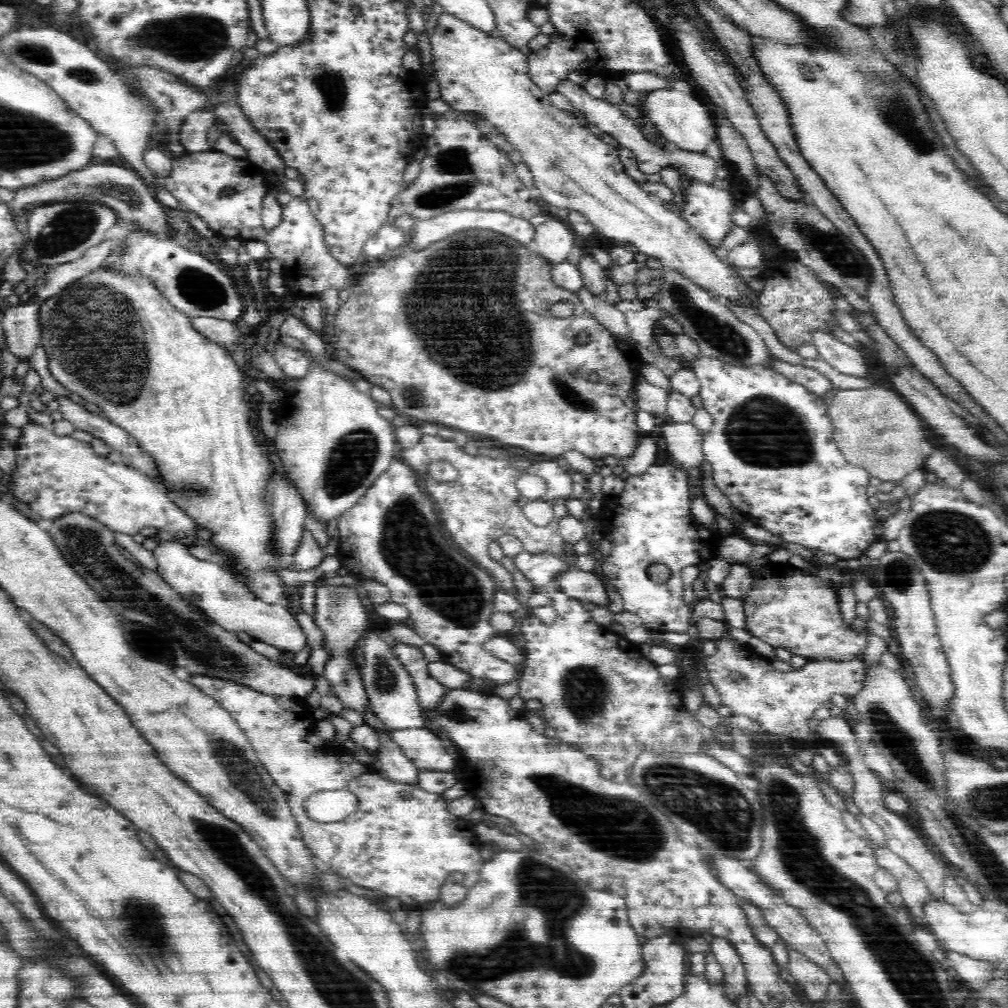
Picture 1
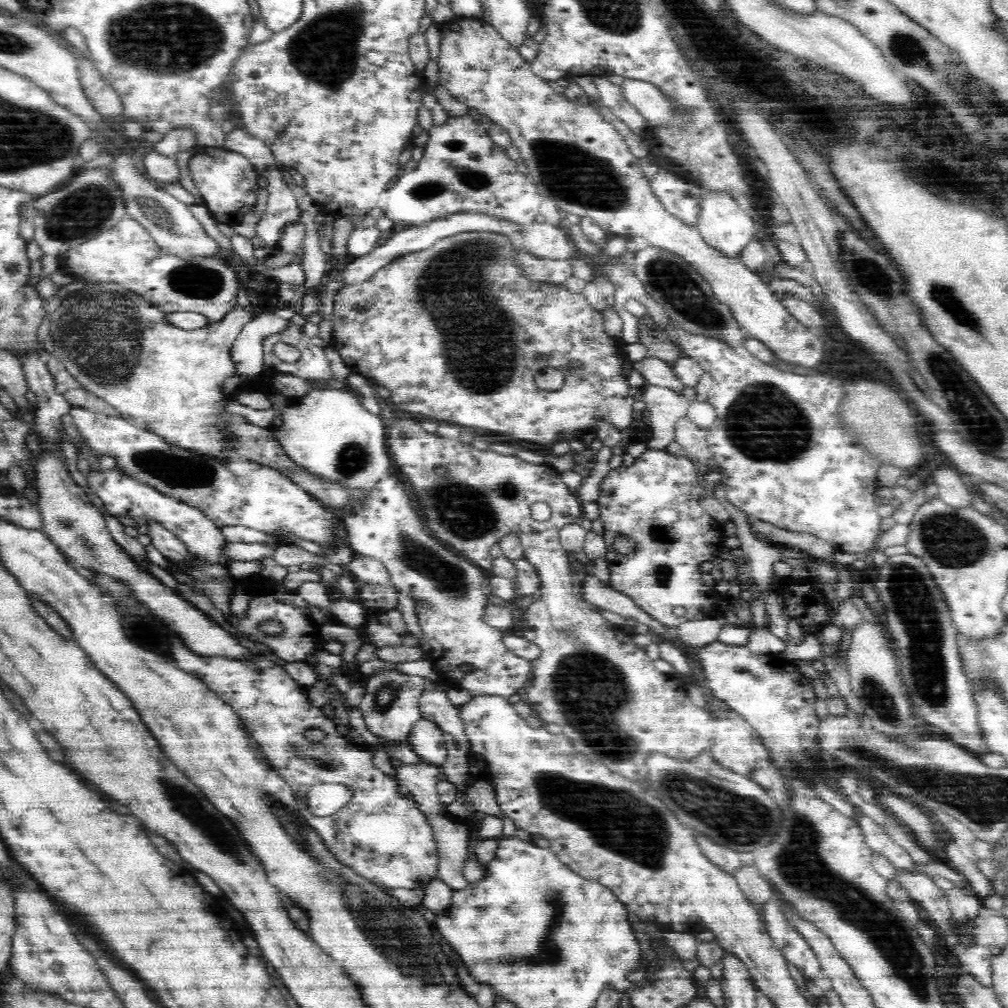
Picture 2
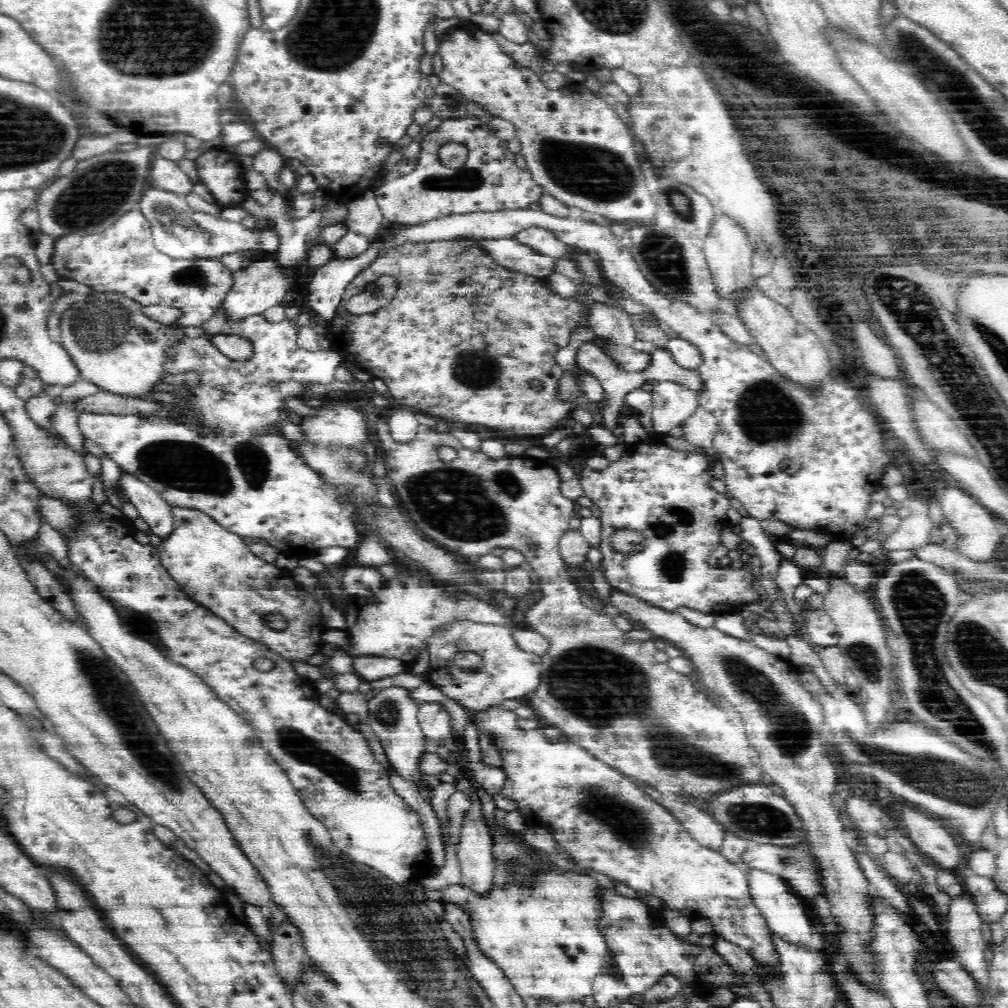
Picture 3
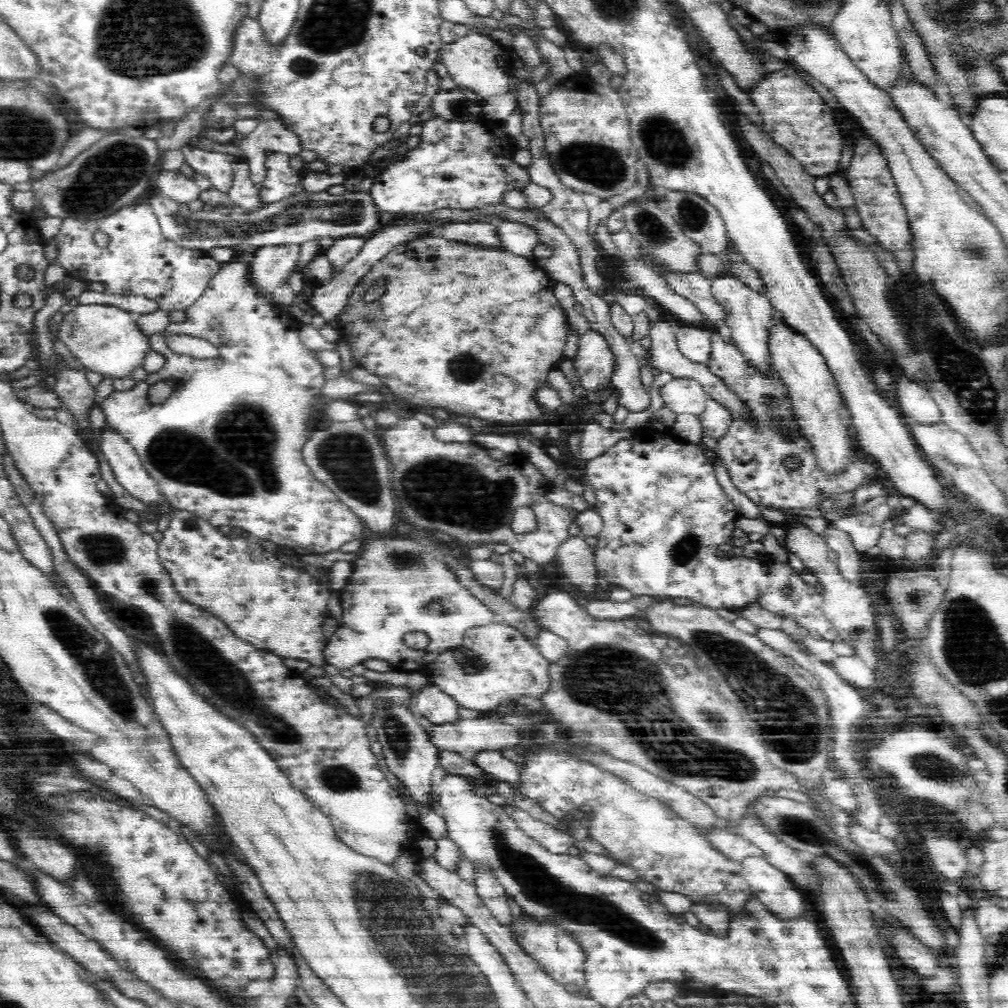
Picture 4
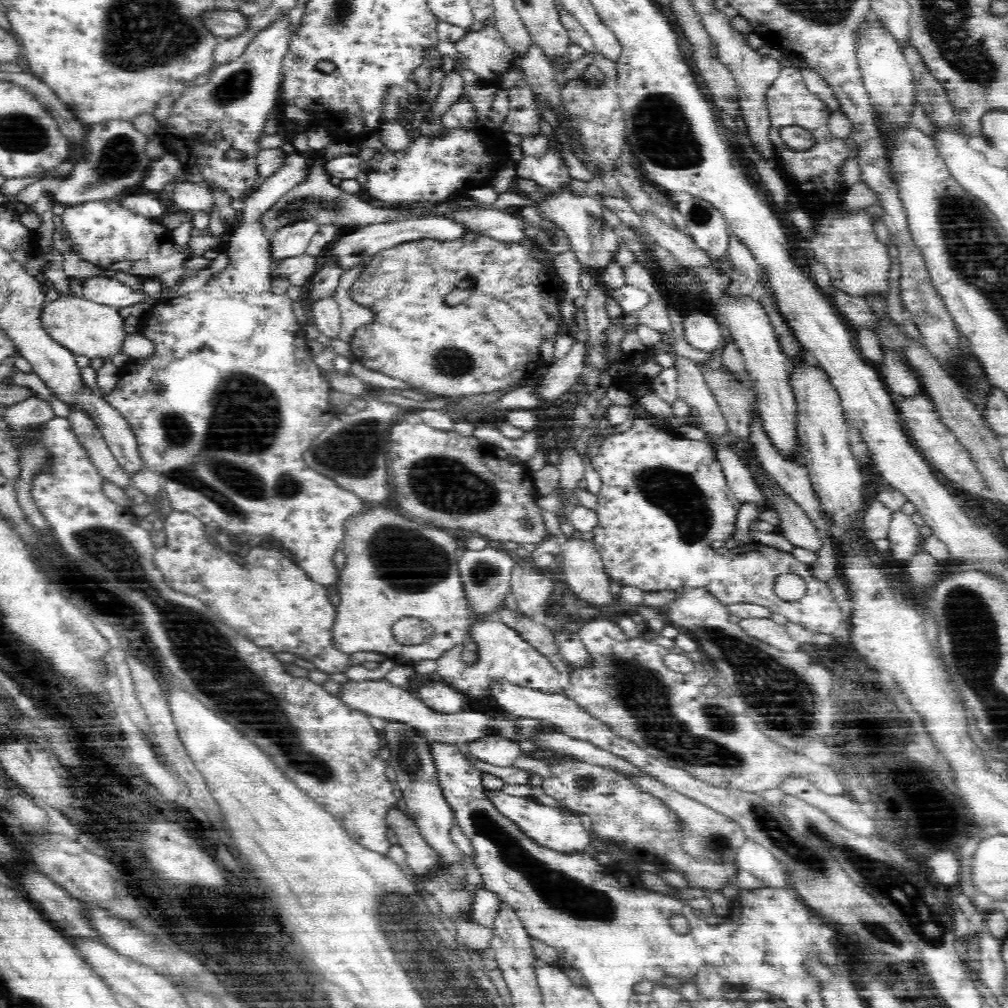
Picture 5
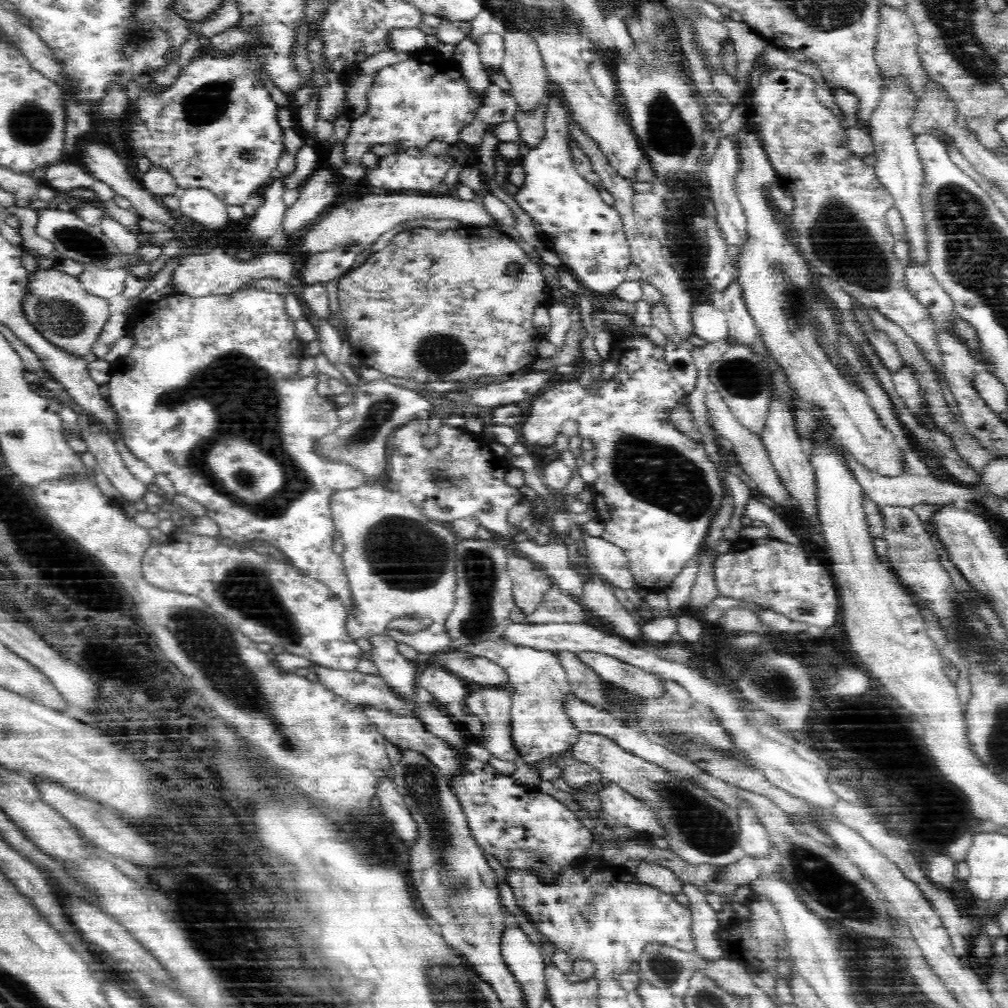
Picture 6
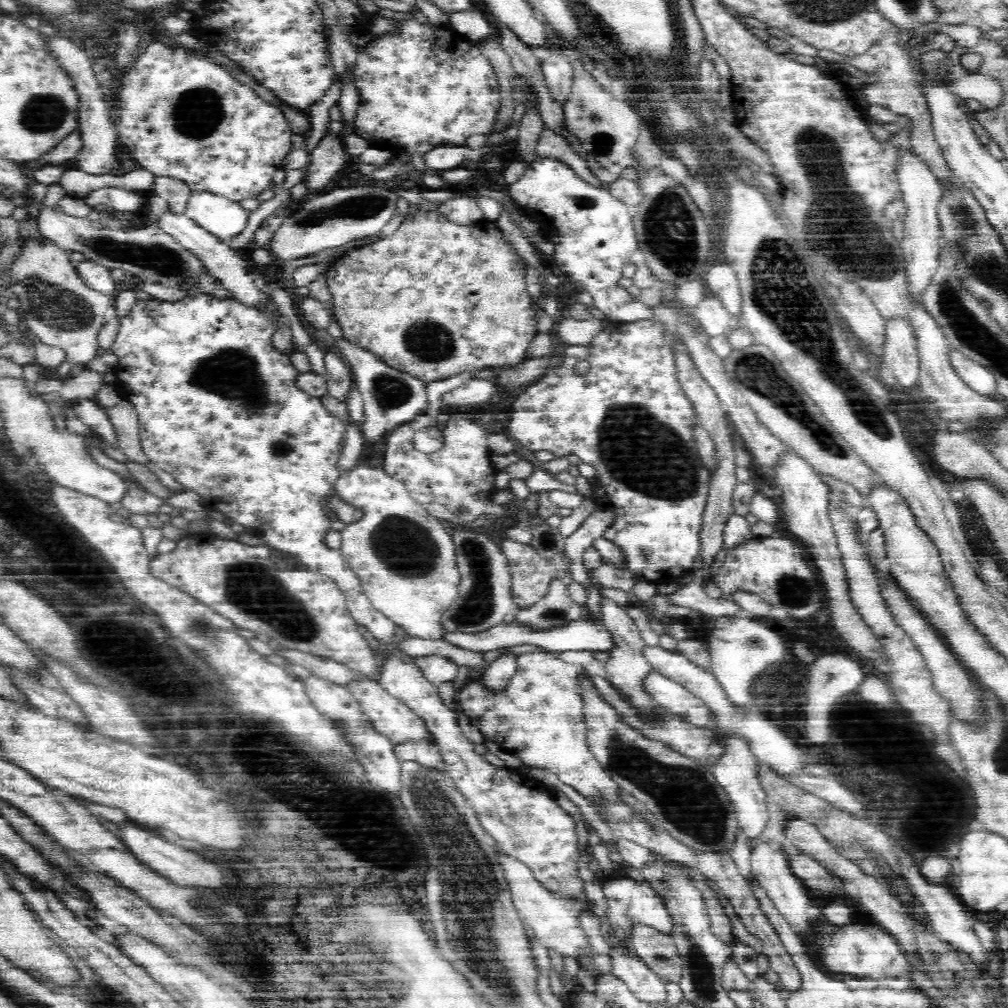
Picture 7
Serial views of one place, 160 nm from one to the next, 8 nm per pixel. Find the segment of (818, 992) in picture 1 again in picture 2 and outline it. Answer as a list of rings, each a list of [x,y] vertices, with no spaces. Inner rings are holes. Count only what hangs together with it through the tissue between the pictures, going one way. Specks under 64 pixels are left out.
[[[781,899],[778,902],[770,900],[764,904],[762,916],[767,931],[788,963],[795,964],[804,978],[816,978],[821,969],[820,961],[807,940],[787,921],[783,914],[783,908],[787,905],[788,903]]]

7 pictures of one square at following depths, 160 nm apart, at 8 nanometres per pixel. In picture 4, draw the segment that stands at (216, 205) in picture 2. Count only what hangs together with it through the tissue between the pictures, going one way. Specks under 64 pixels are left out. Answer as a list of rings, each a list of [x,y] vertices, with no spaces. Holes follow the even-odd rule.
[[[184,145],[181,150],[188,166],[192,166],[196,173],[200,172],[200,174],[210,176],[212,184],[218,190],[222,190],[224,193],[232,187],[232,178],[234,178],[232,169],[235,164],[235,156],[214,152],[214,150],[188,148],[187,145]]]

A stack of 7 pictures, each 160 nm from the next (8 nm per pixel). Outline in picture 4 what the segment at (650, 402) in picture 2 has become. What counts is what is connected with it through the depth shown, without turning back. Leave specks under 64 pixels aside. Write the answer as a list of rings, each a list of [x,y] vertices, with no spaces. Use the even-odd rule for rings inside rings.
[[[678,376],[668,381],[659,392],[665,405],[674,413],[691,413],[700,416],[706,412],[707,400],[705,388],[695,378]]]

